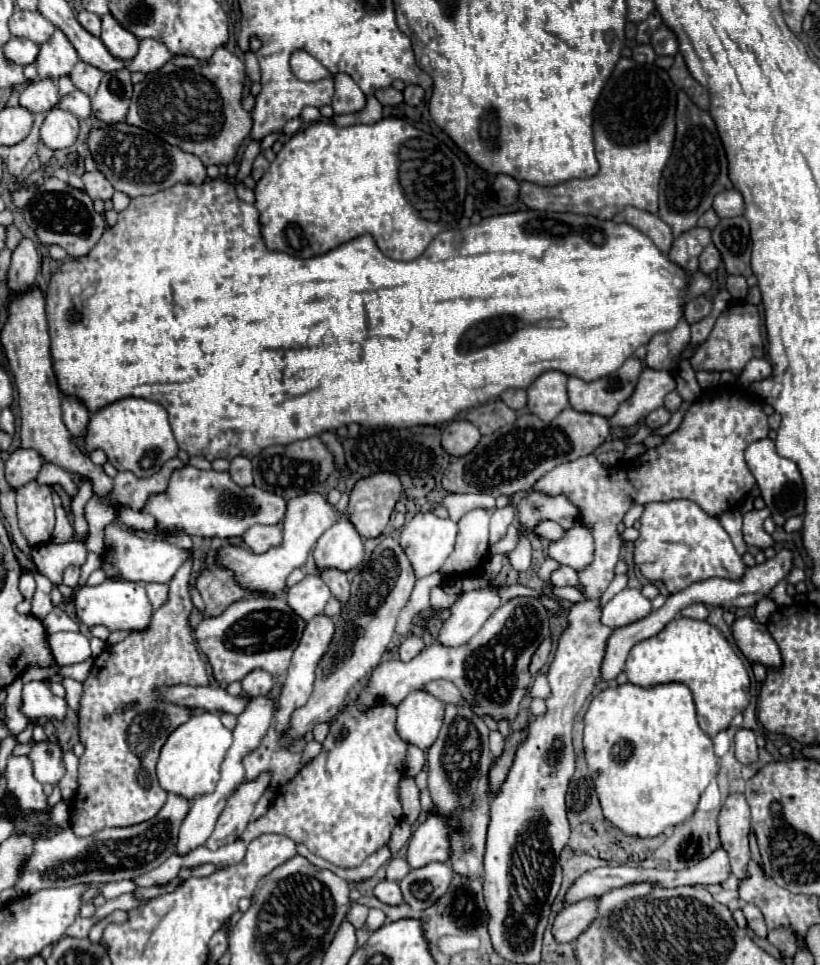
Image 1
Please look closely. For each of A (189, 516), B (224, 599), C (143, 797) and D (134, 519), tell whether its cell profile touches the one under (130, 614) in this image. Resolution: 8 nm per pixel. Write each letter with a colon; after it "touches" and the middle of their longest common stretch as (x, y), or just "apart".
A: apart
B: apart
C: touches (147, 625)
D: apart

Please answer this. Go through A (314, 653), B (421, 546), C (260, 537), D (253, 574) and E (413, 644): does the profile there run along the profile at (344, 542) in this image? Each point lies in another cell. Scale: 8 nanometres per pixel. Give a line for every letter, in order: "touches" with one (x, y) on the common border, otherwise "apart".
A: apart
B: apart
C: apart
D: touches (322, 533)
E: apart

